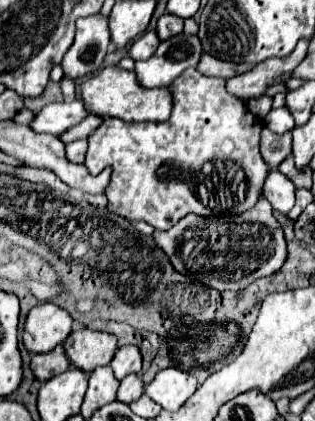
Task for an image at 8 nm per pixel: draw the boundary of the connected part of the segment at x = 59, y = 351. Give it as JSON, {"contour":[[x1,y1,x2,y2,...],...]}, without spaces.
{"contour":[[63,346,53,348,47,354,33,354,31,358,31,368,39,380,49,380,55,374,61,374,71,368,71,360,63,352]]}

